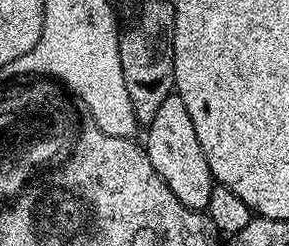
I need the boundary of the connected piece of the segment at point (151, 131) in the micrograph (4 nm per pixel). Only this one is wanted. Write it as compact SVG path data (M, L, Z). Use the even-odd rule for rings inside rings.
M176 93L169 95L163 105L159 105L154 119L144 128L143 146L147 157L151 157L151 165L155 165L155 173L163 177L167 189L183 201L185 207L196 211L205 211L211 201L211 193L215 180L207 165L207 157L203 157L203 145L199 145L199 137L195 137L195 125L191 125L191 116L187 113L187 105Z

